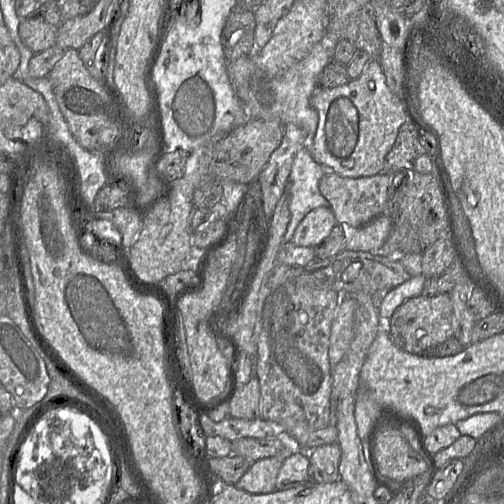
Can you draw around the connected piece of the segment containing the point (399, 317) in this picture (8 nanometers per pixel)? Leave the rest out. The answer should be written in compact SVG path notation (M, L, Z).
M421 294L404 301L389 319L389 335L402 350L421 354L453 336L452 302L449 294L427 296Z

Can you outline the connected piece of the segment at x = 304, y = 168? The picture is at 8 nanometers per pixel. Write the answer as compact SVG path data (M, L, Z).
M303 146L294 157L288 179L290 221L284 234L284 243L291 242L296 227L311 210L329 206L319 191L319 180L325 173L312 156L309 146Z

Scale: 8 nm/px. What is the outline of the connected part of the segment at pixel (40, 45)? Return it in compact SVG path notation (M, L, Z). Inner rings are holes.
M34 15L21 19L19 34L22 42L34 53L43 52L56 44L57 27Z

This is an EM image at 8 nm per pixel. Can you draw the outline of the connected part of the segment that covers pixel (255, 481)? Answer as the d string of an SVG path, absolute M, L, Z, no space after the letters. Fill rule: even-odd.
M293 438L286 440L285 447L279 454L253 462L234 485L252 494L267 494L275 491L277 475L284 460L300 450L300 445L296 440Z

